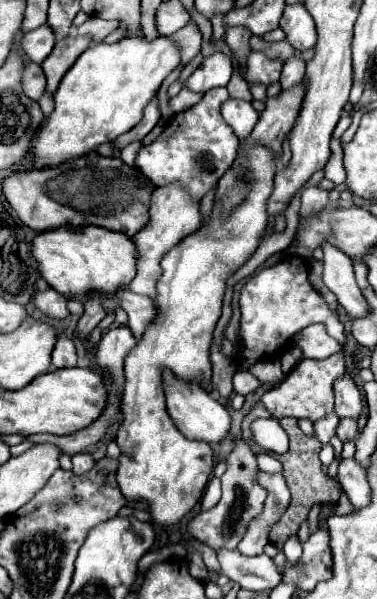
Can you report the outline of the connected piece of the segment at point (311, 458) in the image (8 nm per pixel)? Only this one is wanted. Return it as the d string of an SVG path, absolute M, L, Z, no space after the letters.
M282 418L280 426L290 436L290 448L286 454L280 454L280 456L276 454L276 460L280 460L284 466L284 478L286 478L286 484L292 492L292 502L290 502L288 510L282 514L282 518L270 528L268 536L270 536L270 542L276 546L284 544L290 536L294 536L298 532L300 524L306 520L306 516L314 504L336 504L340 500L340 494L342 494L342 486L334 478L330 478L328 474L322 472L322 462L318 458L322 442L316 436L304 434L298 428L296 418Z

